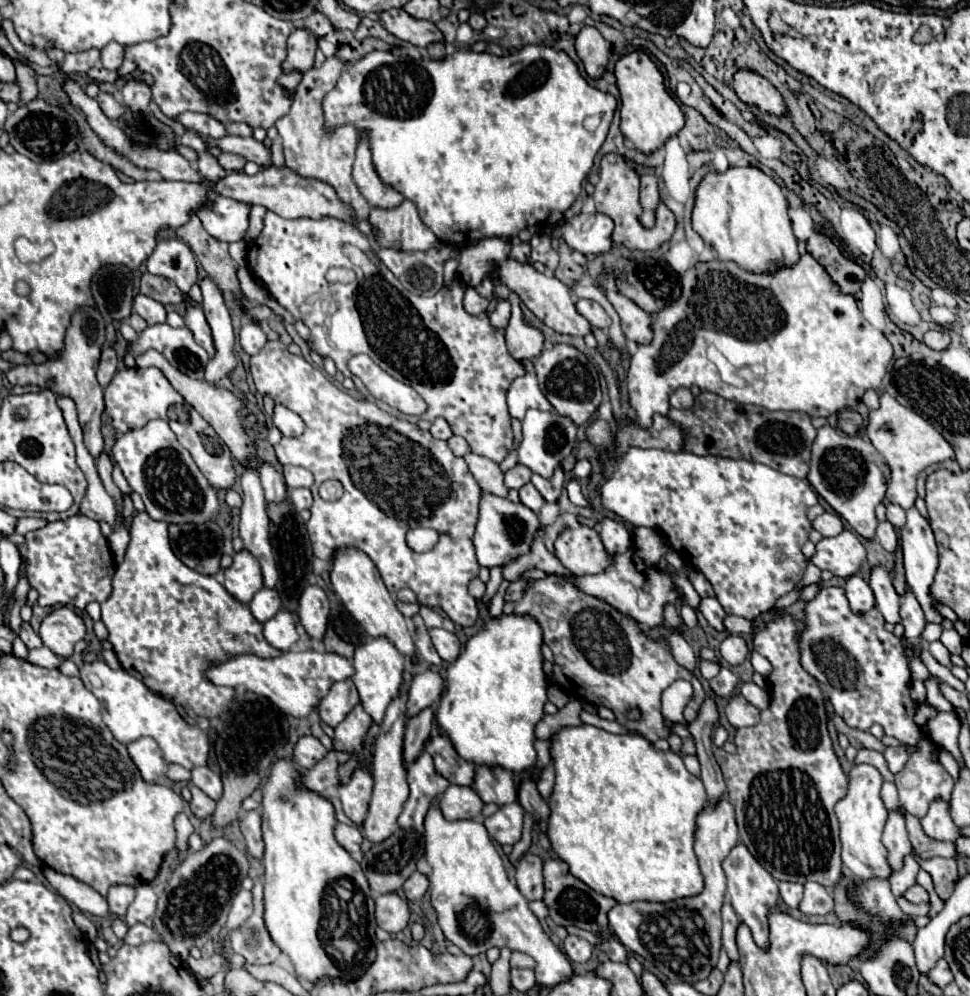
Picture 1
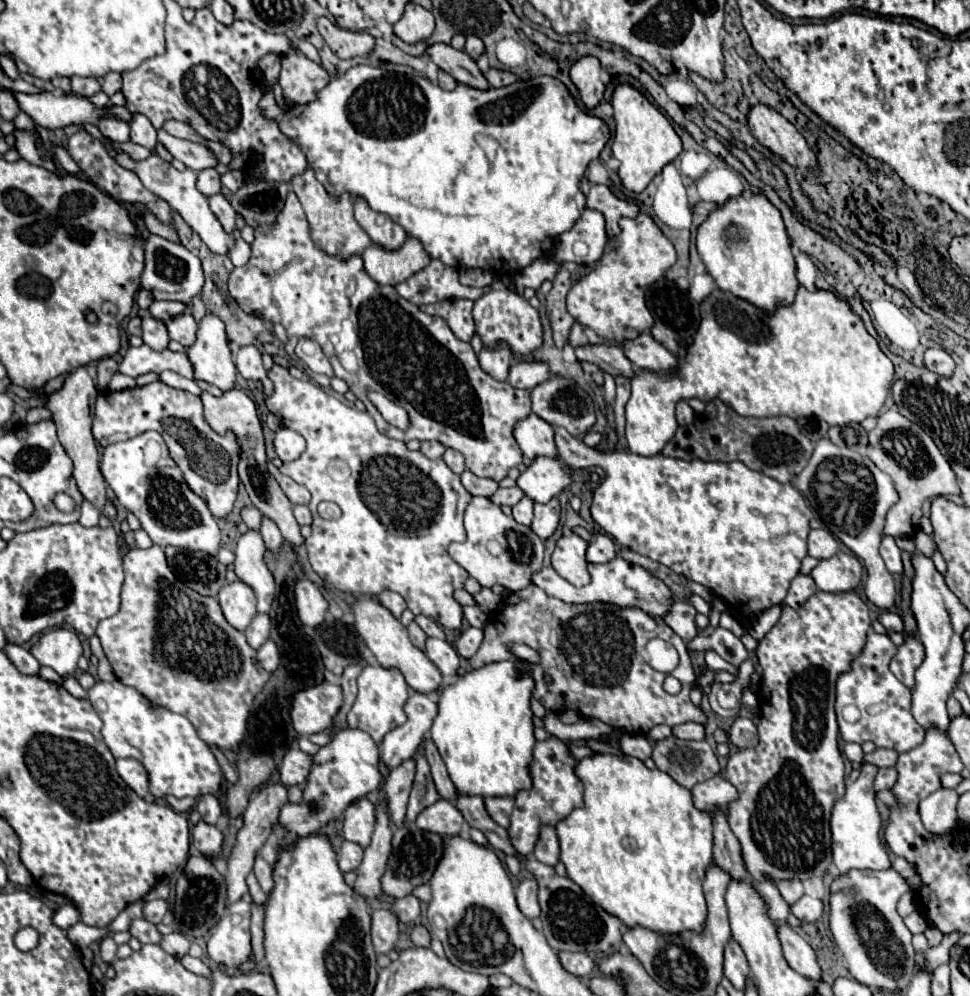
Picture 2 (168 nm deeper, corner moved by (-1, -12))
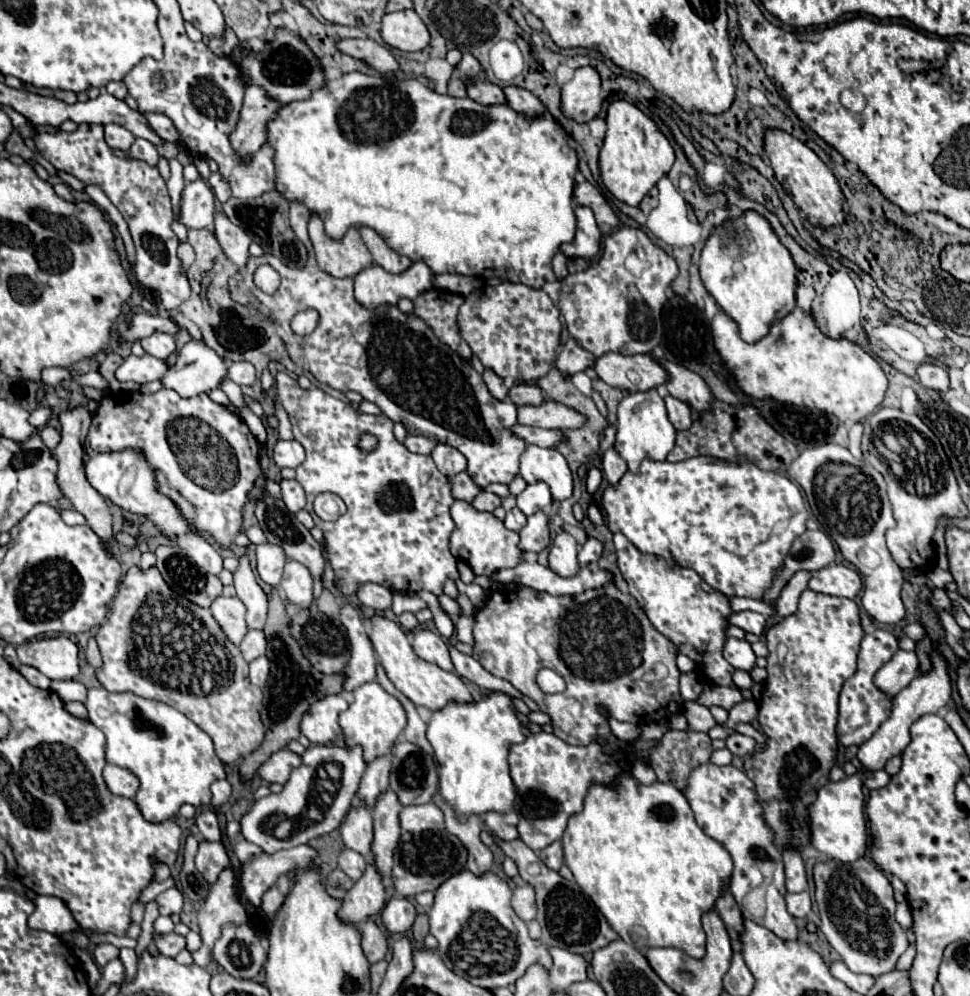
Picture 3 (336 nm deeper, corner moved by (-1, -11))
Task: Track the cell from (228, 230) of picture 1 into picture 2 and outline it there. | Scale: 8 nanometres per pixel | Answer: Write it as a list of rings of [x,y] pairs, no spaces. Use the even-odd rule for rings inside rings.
[[[117,152],[117,162],[119,162],[123,168],[129,168],[129,170],[137,172],[137,176],[141,178],[141,182],[145,184],[145,188],[147,188],[149,192],[153,192],[155,196],[159,196],[159,198],[163,198],[165,202],[169,202],[169,206],[171,206],[173,210],[177,210],[177,212],[183,216],[183,220],[201,236],[201,240],[209,246],[211,252],[227,254],[227,250],[233,248],[233,244],[235,244],[233,236],[229,236],[229,234],[223,232],[219,220],[213,216],[213,212],[211,212],[211,208],[209,208],[209,202],[207,202],[205,196],[201,196],[201,192],[197,192],[197,188],[195,188],[195,180],[197,180],[197,172],[195,172],[195,170],[187,168],[187,170],[179,172],[179,170],[175,170],[169,162],[161,160],[157,154],[151,154],[149,158],[141,160],[141,162],[133,162],[125,152]]]

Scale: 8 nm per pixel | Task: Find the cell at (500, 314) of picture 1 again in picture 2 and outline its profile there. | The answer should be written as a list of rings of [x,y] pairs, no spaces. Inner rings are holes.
[[[485,348],[479,354],[479,364],[483,368],[483,372],[487,372],[489,376],[493,376],[499,382],[505,382],[509,376],[509,368],[515,362],[513,354],[509,352],[509,348],[497,348],[493,352],[485,352]]]

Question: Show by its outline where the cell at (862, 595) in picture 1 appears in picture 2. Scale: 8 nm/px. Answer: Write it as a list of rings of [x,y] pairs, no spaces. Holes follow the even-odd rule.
[[[815,592],[801,608],[793,610],[789,606],[783,608],[783,614],[779,618],[779,622],[765,634],[765,638],[761,640],[759,648],[757,648],[757,660],[763,668],[763,682],[759,684],[761,688],[761,698],[759,698],[759,722],[757,722],[757,730],[759,730],[759,744],[757,748],[745,748],[739,750],[737,754],[733,754],[727,762],[727,768],[721,772],[721,776],[725,776],[733,786],[739,788],[739,800],[733,802],[733,808],[729,808],[729,826],[733,830],[733,834],[739,838],[741,846],[743,846],[743,856],[745,856],[745,866],[749,870],[749,874],[755,880],[761,880],[761,876],[769,874],[775,880],[791,880],[791,878],[799,878],[799,880],[807,880],[809,876],[823,876],[831,864],[831,836],[829,836],[829,812],[833,808],[833,800],[835,800],[835,788],[837,788],[837,796],[841,796],[841,792],[845,792],[845,766],[843,766],[843,756],[839,752],[837,746],[837,734],[839,734],[839,726],[835,720],[835,682],[841,674],[851,670],[851,662],[861,654],[863,646],[865,646],[865,636],[867,630],[871,626],[871,616],[869,616],[869,608],[867,604],[855,594],[855,592],[839,592],[839,594],[829,594],[829,592]]]

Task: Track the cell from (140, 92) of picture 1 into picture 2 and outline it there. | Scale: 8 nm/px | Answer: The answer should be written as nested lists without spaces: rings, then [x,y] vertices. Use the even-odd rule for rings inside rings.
[[[133,114],[133,124],[131,124],[131,142],[153,150],[157,144],[157,134],[153,124],[149,124],[149,120],[145,120],[145,116],[137,116]]]

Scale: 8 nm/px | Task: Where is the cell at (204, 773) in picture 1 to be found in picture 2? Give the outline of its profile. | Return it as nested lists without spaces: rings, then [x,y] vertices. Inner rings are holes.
[[[201,796],[195,808],[207,824],[217,824],[217,820],[221,816],[221,806],[215,796]]]

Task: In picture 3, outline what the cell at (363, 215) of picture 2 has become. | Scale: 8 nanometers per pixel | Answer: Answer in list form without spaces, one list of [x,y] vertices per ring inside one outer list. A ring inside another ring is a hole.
[[[359,227],[359,233],[361,233],[365,245],[369,247],[375,263],[381,265],[383,269],[387,269],[389,273],[401,273],[411,265],[409,257],[397,255],[397,251],[393,251],[385,243],[385,239],[381,239],[381,235],[377,235],[377,231],[373,231],[371,227]]]

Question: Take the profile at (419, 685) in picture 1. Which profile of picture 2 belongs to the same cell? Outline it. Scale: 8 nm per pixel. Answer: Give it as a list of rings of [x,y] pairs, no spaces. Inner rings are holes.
[[[415,692],[405,704],[407,722],[393,728],[379,744],[379,760],[389,768],[397,768],[401,762],[415,756],[425,732],[437,714],[437,704],[429,696]]]

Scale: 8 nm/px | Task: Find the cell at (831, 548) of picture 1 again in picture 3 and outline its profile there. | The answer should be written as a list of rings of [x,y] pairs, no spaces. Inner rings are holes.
[[[831,563],[829,567],[823,567],[821,571],[813,573],[809,587],[817,593],[823,593],[823,595],[853,599],[861,589],[861,577],[849,565]]]

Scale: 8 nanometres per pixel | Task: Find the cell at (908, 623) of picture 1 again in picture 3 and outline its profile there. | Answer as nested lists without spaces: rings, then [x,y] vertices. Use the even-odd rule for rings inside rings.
[[[899,649],[889,663],[885,663],[875,677],[875,685],[887,695],[895,697],[901,689],[905,689],[913,677],[919,675],[919,659],[915,651]]]

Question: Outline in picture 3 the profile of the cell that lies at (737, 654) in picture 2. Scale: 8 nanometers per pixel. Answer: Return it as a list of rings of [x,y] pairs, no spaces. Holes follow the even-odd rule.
[[[729,637],[725,641],[723,655],[725,655],[725,661],[731,663],[735,669],[749,671],[755,665],[755,653],[751,651],[751,645],[747,641],[743,641],[743,639]]]

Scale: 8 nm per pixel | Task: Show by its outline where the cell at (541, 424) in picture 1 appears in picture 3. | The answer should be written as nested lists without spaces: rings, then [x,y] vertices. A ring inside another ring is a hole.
[[[531,483],[525,487],[523,493],[517,495],[517,507],[525,515],[533,515],[537,511],[549,511],[553,497],[549,495],[547,483]]]

